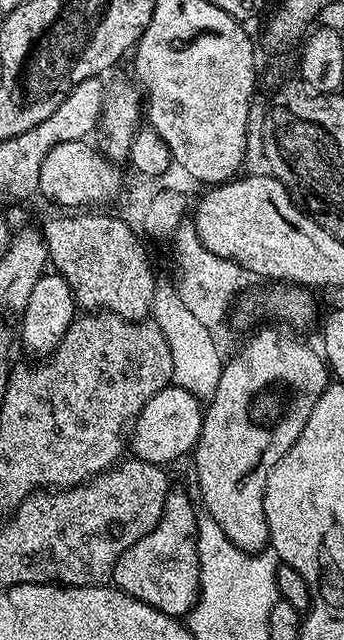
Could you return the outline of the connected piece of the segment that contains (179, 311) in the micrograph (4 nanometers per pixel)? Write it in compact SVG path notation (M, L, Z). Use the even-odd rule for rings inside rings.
M170 283L156 285L151 303L151 318L165 335L173 362L171 381L174 387L185 389L203 402L210 402L216 394L217 382L223 373L223 360L212 335L212 329L190 313L177 294L177 289Z

